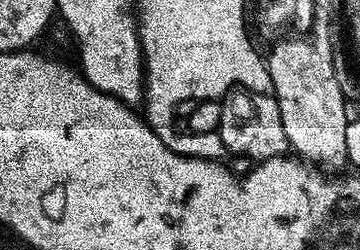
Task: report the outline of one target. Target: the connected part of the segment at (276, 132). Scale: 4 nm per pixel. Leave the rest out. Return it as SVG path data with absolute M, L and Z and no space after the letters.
M232 90L222 97L221 122L217 139L231 152L248 156L251 162L272 160L288 151L288 125L283 122L275 97L265 92Z

